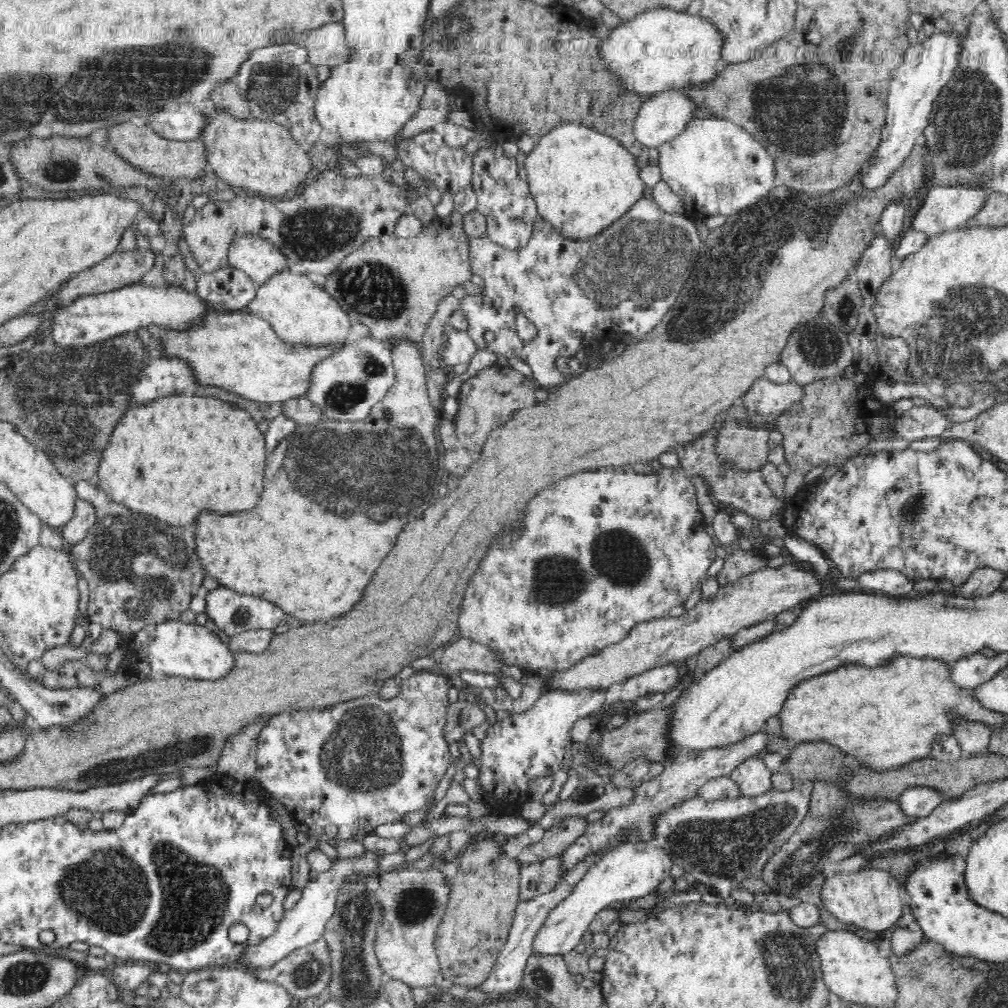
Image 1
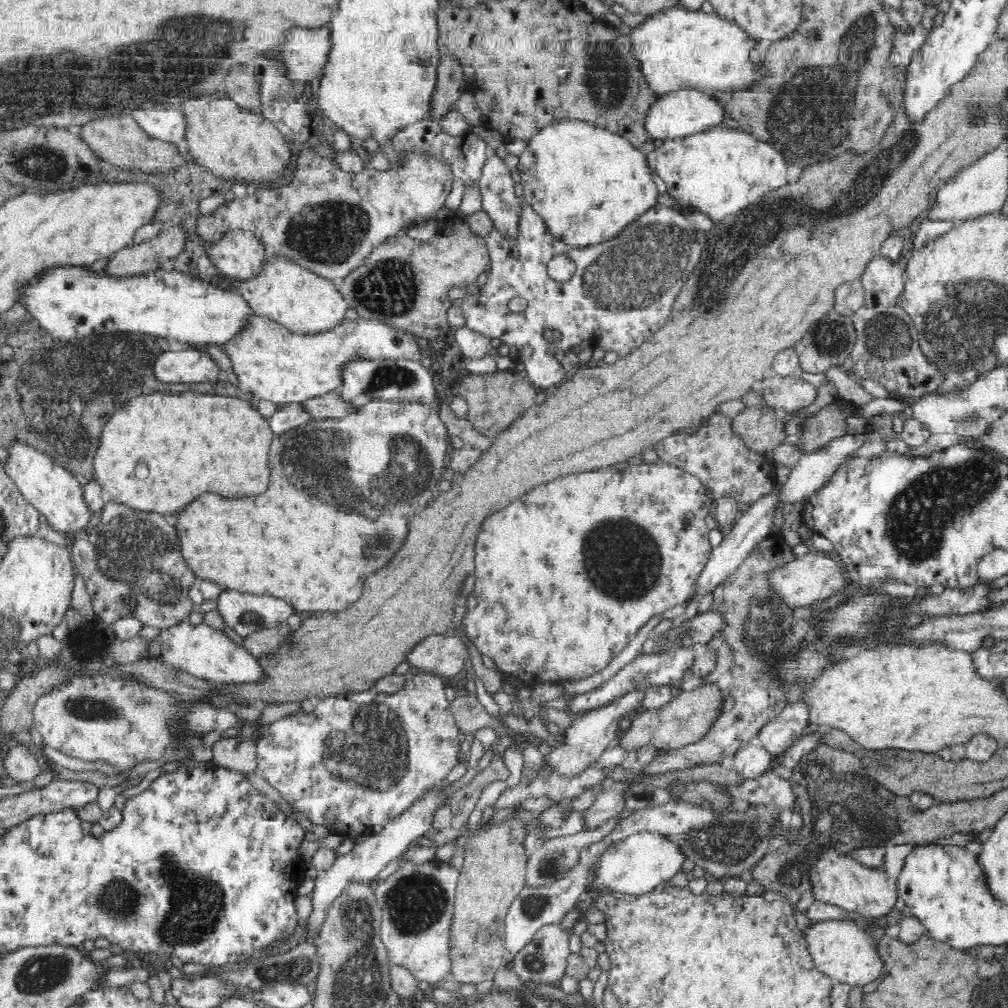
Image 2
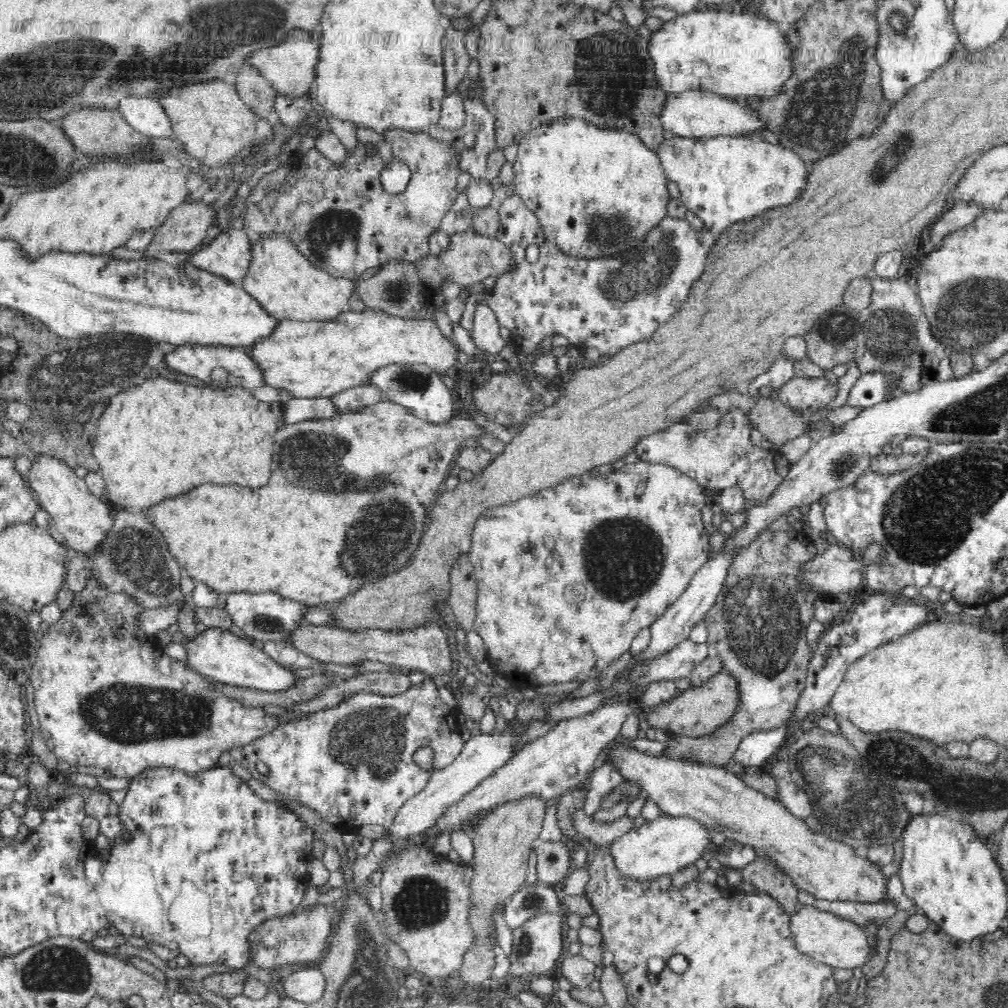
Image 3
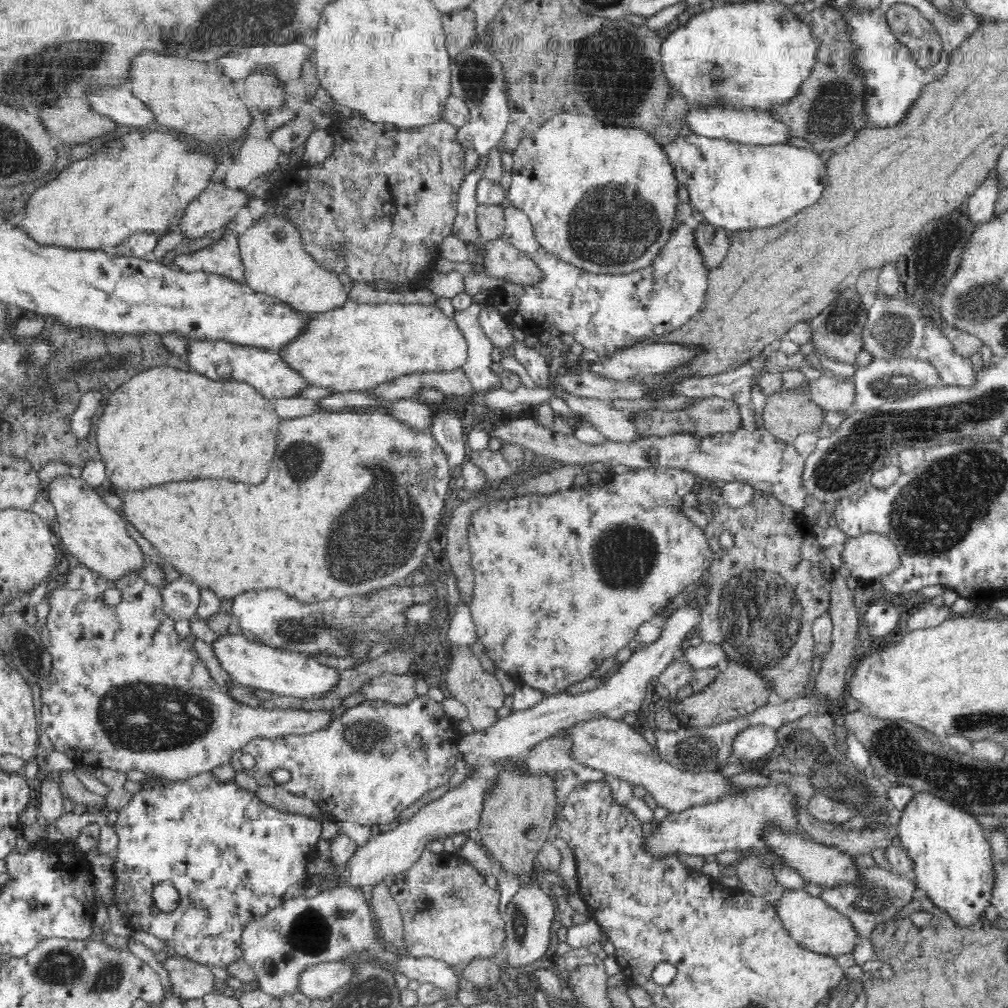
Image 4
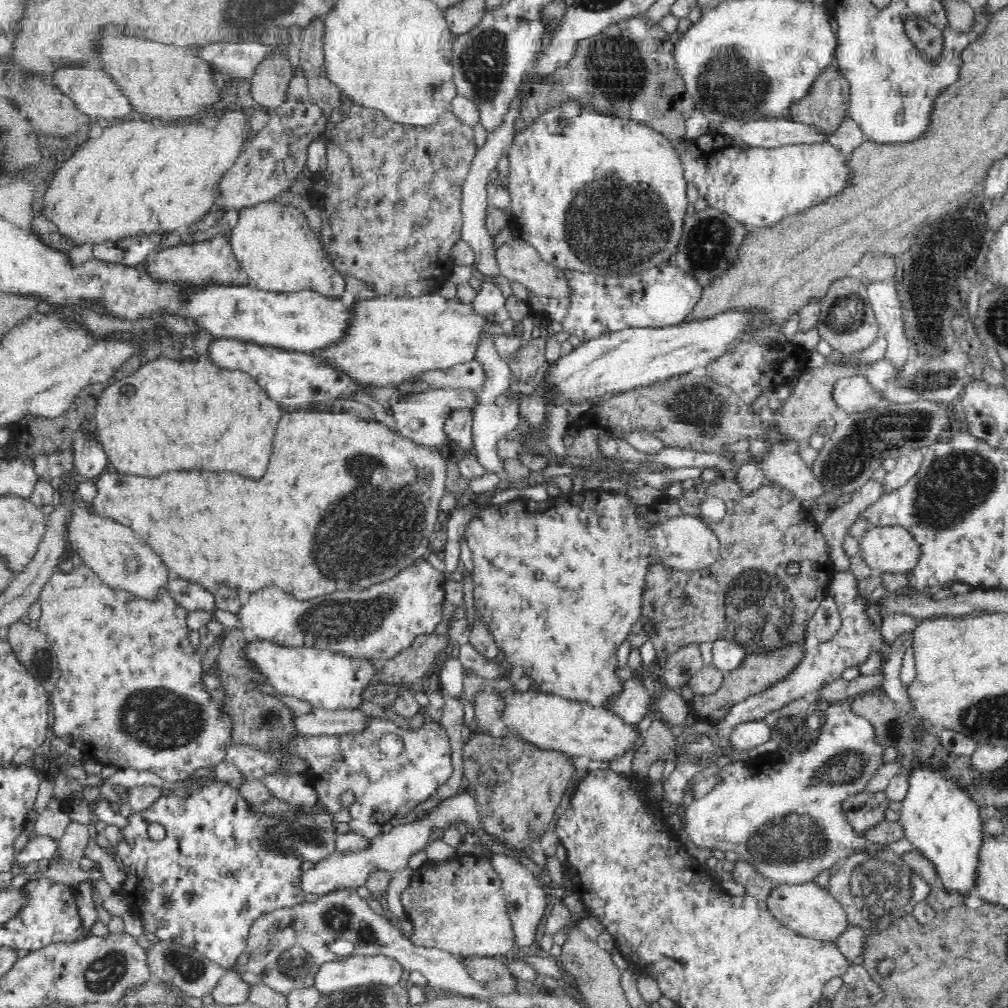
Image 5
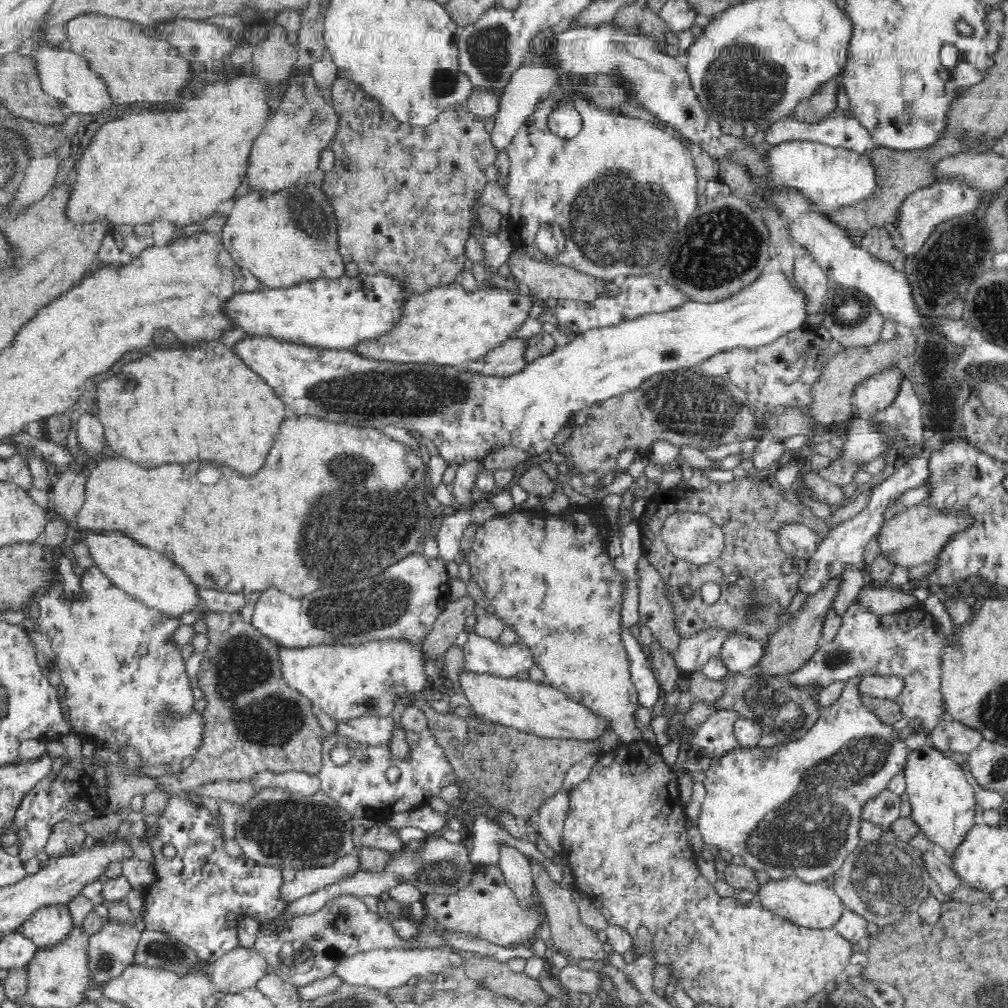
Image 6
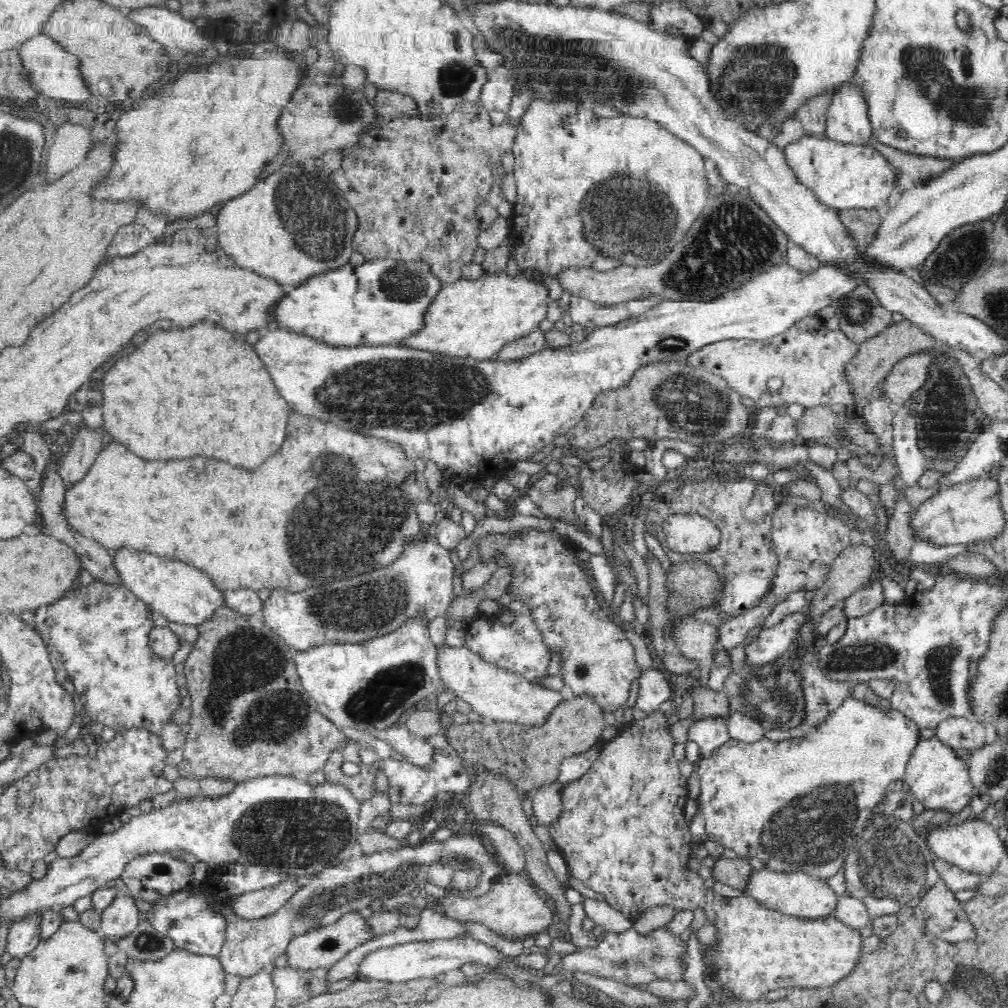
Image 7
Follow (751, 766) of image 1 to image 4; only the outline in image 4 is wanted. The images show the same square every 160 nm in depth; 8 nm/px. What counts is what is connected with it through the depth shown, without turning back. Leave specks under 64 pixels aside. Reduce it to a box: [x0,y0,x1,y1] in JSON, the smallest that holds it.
[732,725,778,761]

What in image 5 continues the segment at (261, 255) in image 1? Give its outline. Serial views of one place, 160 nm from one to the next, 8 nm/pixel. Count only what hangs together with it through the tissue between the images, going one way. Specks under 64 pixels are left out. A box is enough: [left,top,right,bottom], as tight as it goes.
[139,233,251,294]

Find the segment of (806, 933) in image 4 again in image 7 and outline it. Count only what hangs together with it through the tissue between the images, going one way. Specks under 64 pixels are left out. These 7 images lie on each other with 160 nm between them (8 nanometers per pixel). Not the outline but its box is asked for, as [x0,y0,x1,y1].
[744,866,837,918]

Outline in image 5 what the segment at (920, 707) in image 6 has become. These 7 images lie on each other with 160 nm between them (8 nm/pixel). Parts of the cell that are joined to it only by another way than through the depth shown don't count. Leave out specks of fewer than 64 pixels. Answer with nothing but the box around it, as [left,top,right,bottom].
[711,573,892,761]

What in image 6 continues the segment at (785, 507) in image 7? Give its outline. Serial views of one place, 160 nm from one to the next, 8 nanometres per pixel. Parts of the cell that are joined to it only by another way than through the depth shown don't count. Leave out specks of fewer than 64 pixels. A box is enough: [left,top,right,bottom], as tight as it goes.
[672,522,823,678]

